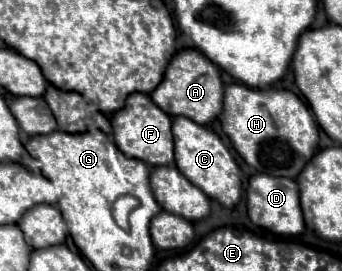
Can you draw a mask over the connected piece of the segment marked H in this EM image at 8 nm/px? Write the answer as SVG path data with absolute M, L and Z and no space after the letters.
M245 84L225 88L223 132L231 140L237 154L259 174L297 178L305 162L317 152L319 130L311 110L289 90L253 90Z

